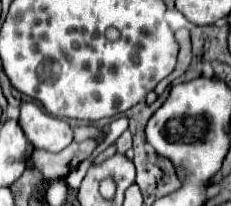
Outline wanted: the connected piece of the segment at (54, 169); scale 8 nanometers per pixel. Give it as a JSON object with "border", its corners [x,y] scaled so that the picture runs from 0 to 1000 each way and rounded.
{"border":[[[359,680],[359,689],[316,689],[299,699],[273,738],[195,738],[195,728],[152,728],[143,738],[143,786],[177,825],[186,864],[203,883],[229,883],[247,864],[281,864],[307,825],[333,816],[342,786],[385,767],[403,728],[429,709],[420,680]]]}

